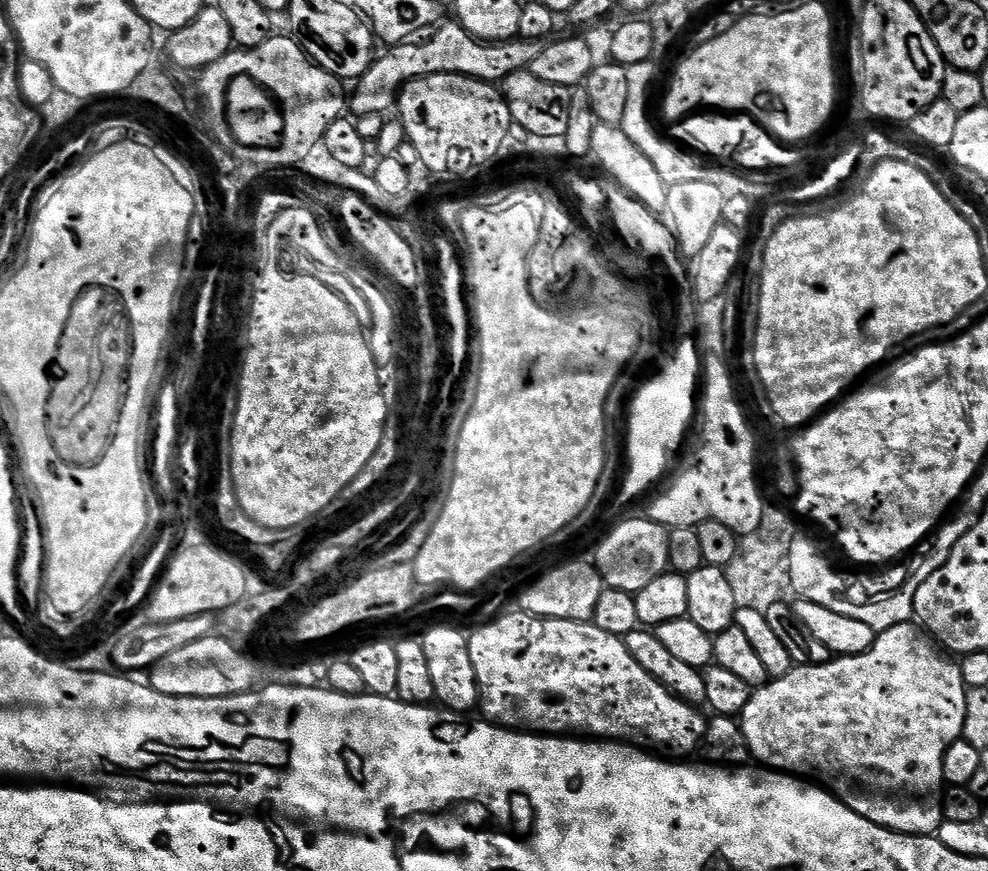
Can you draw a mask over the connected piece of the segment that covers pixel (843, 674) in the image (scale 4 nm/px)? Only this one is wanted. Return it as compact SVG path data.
M909 622L879 633L874 646L870 646L870 650L862 654L834 658L828 664L796 666L784 676L769 679L767 684L761 684L753 691L750 702L746 702L744 711L740 713L738 719L746 734L746 742L752 751L753 761L759 762L769 770L783 770L788 774L821 772L822 775L832 779L831 791L843 798L844 804L850 810L854 810L854 814L862 814L862 818L892 832L901 832L907 836L931 836L939 833L940 825L945 821L944 812L940 809L942 789L945 787L942 758L948 747L964 735L967 697L968 687L964 685L959 663L951 655L941 651L927 632L921 630L915 623Z

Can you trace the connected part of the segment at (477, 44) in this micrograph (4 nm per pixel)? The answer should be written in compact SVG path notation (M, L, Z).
M459 22L441 23L427 38L419 42L405 42L393 44L387 49L388 53L377 55L376 61L366 70L366 74L359 81L356 94L350 98L350 112L353 117L385 114L397 107L401 88L423 76L434 74L458 74L469 76L475 80L489 82L503 82L507 76L515 72L531 69L534 58L542 54L544 44L535 40L506 40L503 42L489 42L477 40L471 36Z

